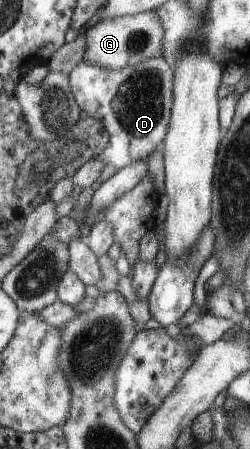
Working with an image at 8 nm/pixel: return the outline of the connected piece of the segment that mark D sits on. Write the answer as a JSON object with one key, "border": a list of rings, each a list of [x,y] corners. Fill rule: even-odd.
{"border":[[[163,57],[109,71],[82,59],[68,74],[80,111],[100,121],[108,134],[104,150],[92,159],[122,168],[140,161],[163,145],[174,94],[174,68]]]}

